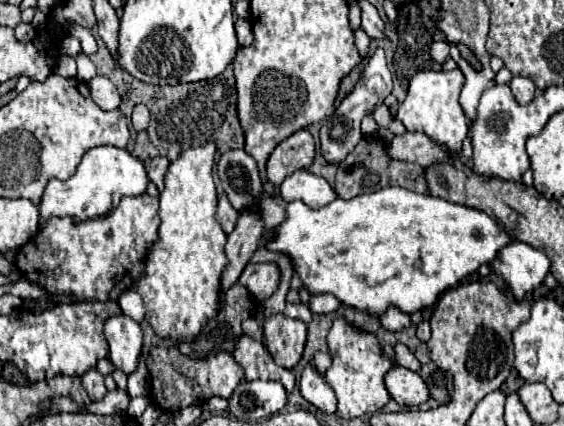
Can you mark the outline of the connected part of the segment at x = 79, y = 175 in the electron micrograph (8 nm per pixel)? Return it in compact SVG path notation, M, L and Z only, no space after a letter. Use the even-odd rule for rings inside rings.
M97 146L85 152L77 172L61 182L51 180L43 192L39 204L39 222L45 222L49 216L75 216L77 220L89 220L107 214L113 206L119 204L123 196L141 196L147 190L149 176L145 164L129 154L125 148L117 146Z

